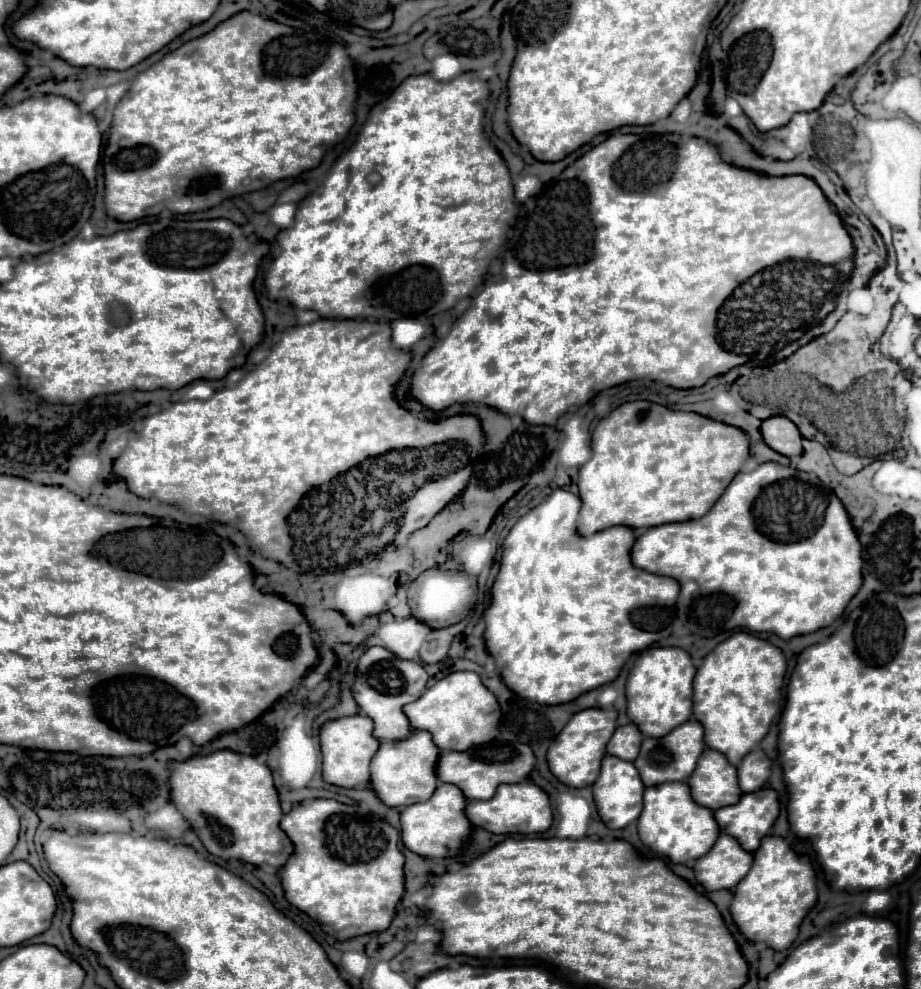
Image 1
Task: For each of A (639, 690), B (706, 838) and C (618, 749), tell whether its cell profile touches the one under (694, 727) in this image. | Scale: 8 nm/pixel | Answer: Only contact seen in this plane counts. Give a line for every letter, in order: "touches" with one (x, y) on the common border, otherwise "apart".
A: touches (668, 732)
B: touches (665, 782)
C: touches (638, 750)

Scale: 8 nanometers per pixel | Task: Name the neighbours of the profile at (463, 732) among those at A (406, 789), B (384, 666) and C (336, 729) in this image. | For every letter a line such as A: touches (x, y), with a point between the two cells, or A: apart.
A: touches (430, 737)
B: touches (410, 702)
C: apart

